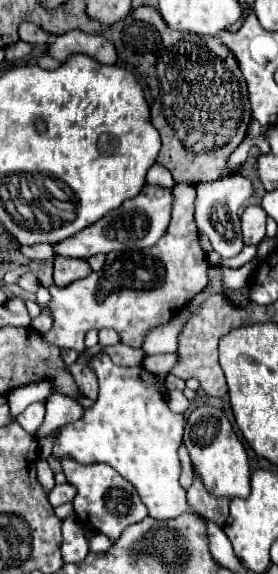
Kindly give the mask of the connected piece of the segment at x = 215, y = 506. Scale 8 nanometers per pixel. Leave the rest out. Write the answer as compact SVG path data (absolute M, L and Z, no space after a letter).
M194 473L194 481L188 489L188 503L206 519L224 525L224 521L228 519L228 497L214 497L212 493L208 493L208 489L204 487L204 483L198 479L198 475Z

